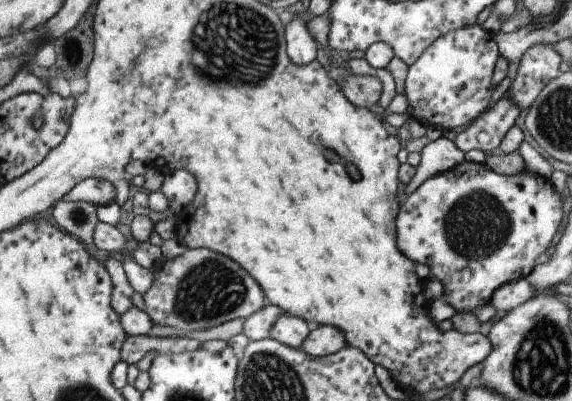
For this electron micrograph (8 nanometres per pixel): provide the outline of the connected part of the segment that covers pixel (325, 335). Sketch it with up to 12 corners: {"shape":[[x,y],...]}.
{"shape":[[311,326],[299,349],[313,357],[345,345],[340,329]]}

